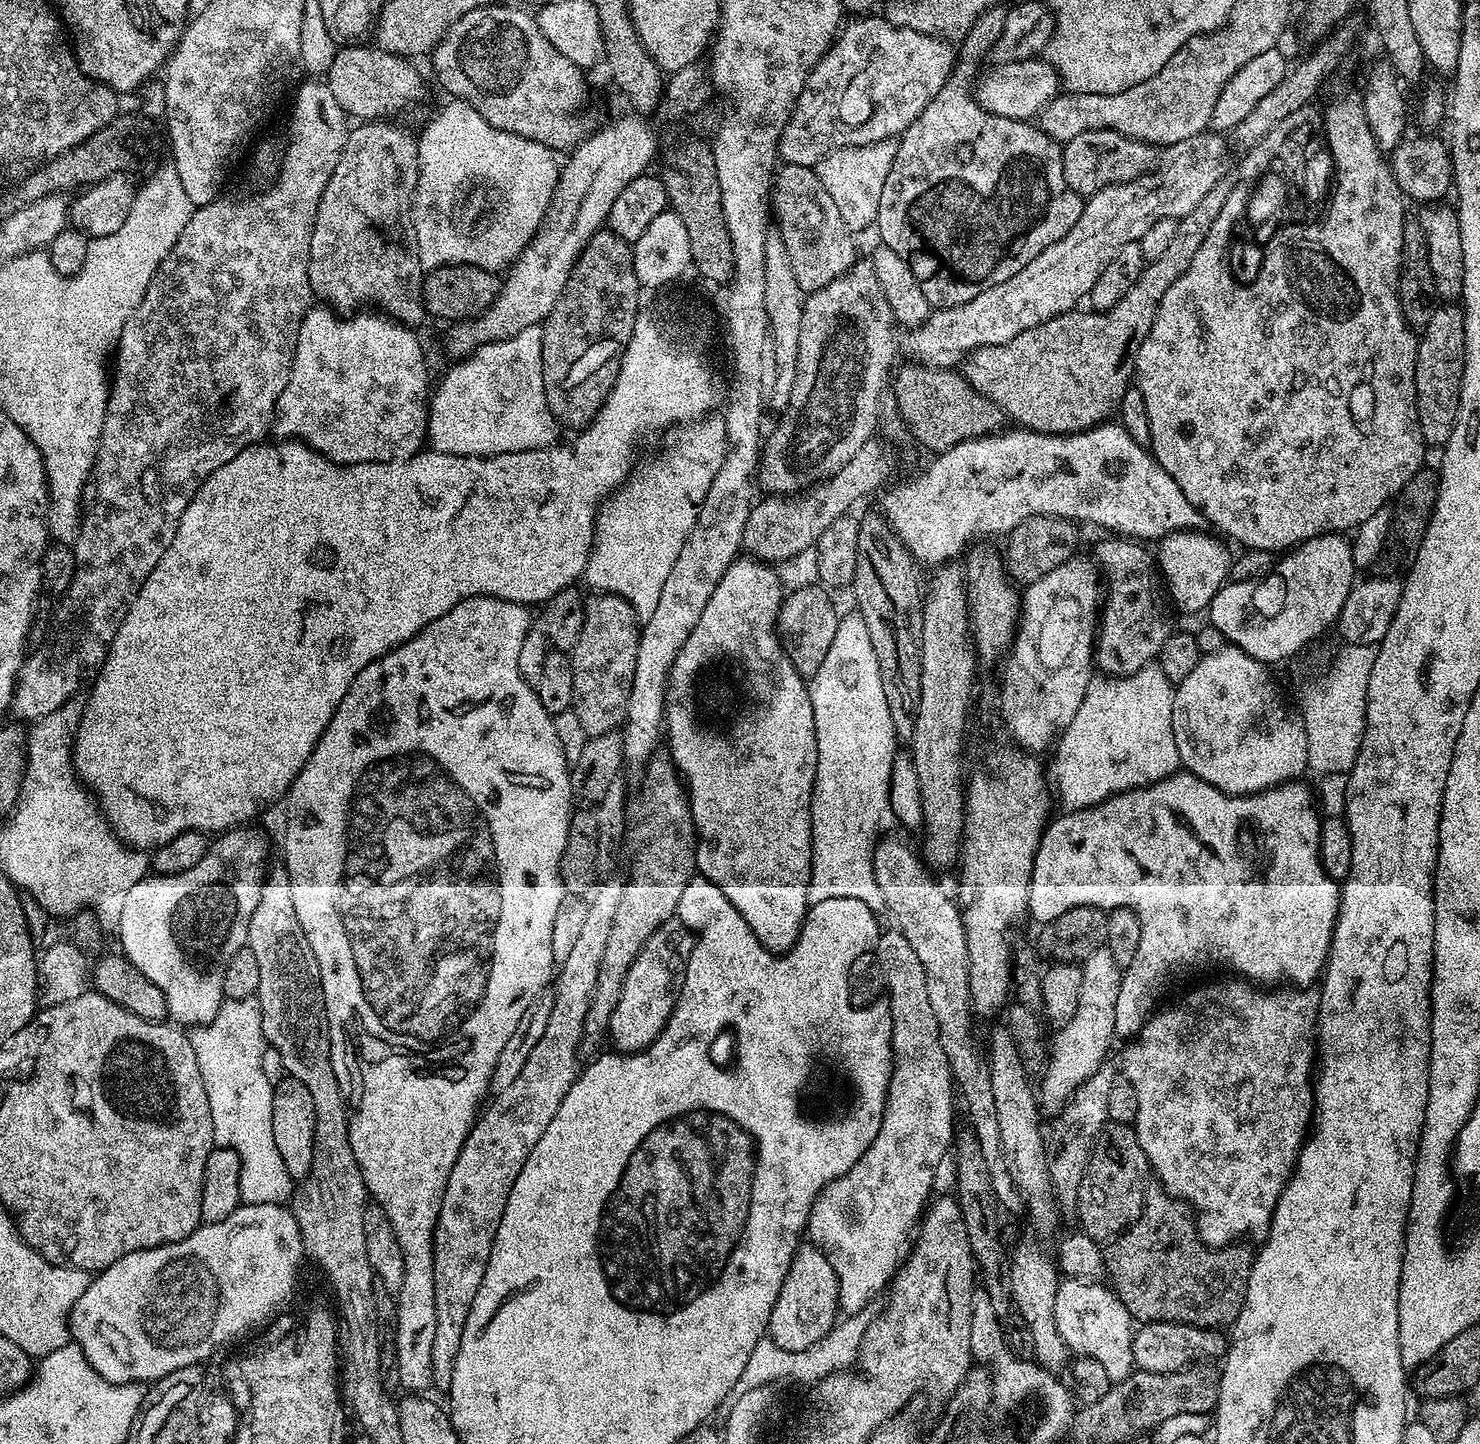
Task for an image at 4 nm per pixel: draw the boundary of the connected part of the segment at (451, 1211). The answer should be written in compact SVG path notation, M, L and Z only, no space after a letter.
M605 879L591 893L587 901L586 923L582 925L580 936L570 949L566 962L559 965L555 973L546 1034L542 1034L542 1038L538 1038L538 1046L530 1050L530 1058L526 1066L522 1066L522 1074L518 1074L506 1090L495 1093L496 1101L479 1113L476 1123L468 1131L464 1149L450 1170L432 1239L434 1350L430 1354L430 1362L432 1383L437 1389L447 1390L452 1385L458 1346L462 1346L462 1330L466 1330L466 1318L470 1318L474 1294L478 1294L478 1286L482 1286L482 1274L486 1274L486 1262L506 1210L506 1198L510 1198L510 1190L518 1174L522 1174L522 1166L526 1166L530 1150L538 1146L538 1138L542 1138L546 1126L550 1126L550 1118L558 1114L562 1098L566 1098L578 1075L576 1051L584 1036L584 1019L596 989L602 954L606 954L606 938L610 938L614 914L624 893L624 884L614 879Z

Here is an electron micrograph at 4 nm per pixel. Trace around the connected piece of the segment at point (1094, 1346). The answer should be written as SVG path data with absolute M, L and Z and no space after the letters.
M1068 1278L1054 1298L1054 1322L1065 1349L1076 1356L1095 1358L1114 1382L1124 1380L1136 1368L1132 1334L1134 1321L1111 1287L1084 1278Z

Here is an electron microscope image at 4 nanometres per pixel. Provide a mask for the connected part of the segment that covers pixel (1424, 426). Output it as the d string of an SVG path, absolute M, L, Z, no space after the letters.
M1452 302L1440 307L1433 311L1430 322L1419 333L1418 343L1414 348L1416 354L1416 413L1422 430L1422 438L1425 445L1428 446L1443 446L1450 438L1450 434L1454 434L1454 426L1460 409L1460 387L1464 377L1464 309Z

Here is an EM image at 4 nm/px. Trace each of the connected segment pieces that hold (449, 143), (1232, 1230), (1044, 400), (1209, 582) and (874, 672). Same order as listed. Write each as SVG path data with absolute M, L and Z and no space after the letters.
M452 98L447 102L449 104L429 122L428 129L422 134L419 133L416 142L418 146L418 182L412 195L412 239L416 255L420 257L420 267L424 270L431 270L469 262L488 262L484 260L515 261L522 251L520 236L524 236L523 238L535 236L546 219L546 213L550 208L550 198L555 194L556 184L560 181L561 165L558 160L556 164L557 153L530 138L522 138L518 134L510 134L506 130L498 130L494 126L490 126L490 122L486 122L486 118L482 118L478 114L478 110L474 110L474 106L470 106L464 100Z
M1228 978L1232 980L1220 980L1217 984L1204 984L1201 988L1196 988L1193 992L1188 992L1184 996L1184 1004L1172 1004L1169 1008L1153 1011L1148 1020L1140 1028L1140 1033L1131 1041L1132 1044L1124 1052L1124 1068L1122 1075L1130 1078L1130 1086L1134 1086L1134 1090L1138 1093L1138 1112L1134 1121L1136 1137L1138 1138L1138 1146L1142 1146L1142 1154L1146 1154L1148 1159L1148 1167L1153 1177L1157 1176L1159 1187L1165 1192L1169 1192L1171 1196L1175 1196L1177 1200L1184 1201L1189 1208L1192 1209L1196 1218L1196 1230L1200 1233L1201 1240L1208 1245L1209 1248L1224 1248L1227 1244L1235 1244L1245 1239L1244 1235L1249 1232L1252 1236L1263 1238L1268 1235L1268 1228L1272 1224L1272 1215L1276 1209L1278 1198L1284 1189L1287 1188L1288 1182L1292 1176L1292 1170L1296 1167L1296 1155L1304 1146L1304 1141L1310 1132L1310 1125L1314 1120L1314 1065L1318 1060L1318 1045L1316 1042L1316 1018L1318 1015L1318 996L1312 990L1288 990L1292 992L1259 992L1259 987L1253 986L1244 978Z
M1231 179L1219 180L1214 190L1210 190L1210 194L1206 194L1206 198L1202 198L1202 202L1198 202L1198 206L1190 210L1190 214L1176 221L1178 230L1171 245L1163 252L1162 258L1145 263L1138 282L1130 286L1130 290L1126 290L1126 298L1122 298L1122 302L1118 302L1109 312L1063 312L1062 315L1047 320L1036 328L1018 334L1018 338L1010 338L1010 342L977 348L976 351L968 353L963 361L964 379L978 390L978 394L990 398L990 402L997 404L1006 413L1009 421L1017 420L1021 429L1030 432L1072 436L1076 432L1084 432L1087 428L1111 421L1117 415L1122 394L1126 394L1126 390L1133 383L1136 355L1146 334L1150 334L1150 326L1154 326L1154 318L1158 314L1158 306L1166 290L1170 290L1170 286L1174 286L1174 282L1178 282L1178 278L1186 274L1198 246L1202 246L1210 226L1214 226L1214 218L1218 218L1218 213L1222 211L1232 186Z
M1189 530L1171 532L1159 541L1158 572L1168 583L1168 592L1176 603L1177 613L1203 613L1229 579L1233 562L1233 557L1228 556L1229 545L1223 539L1212 536L1207 536L1204 530Z
M852 614L839 621L834 630L834 638L830 642L830 650L826 650L826 658L822 666L807 681L810 706L814 716L814 734L816 735L816 777L812 783L812 878L810 883L816 887L816 897L812 904L826 902L824 892L856 892L856 898L862 896L862 902L872 900L872 896L880 896L878 882L874 878L872 869L872 849L876 847L882 834L888 828L888 823L893 823L894 817L891 810L891 778L892 767L898 755L898 737L894 730L894 722L890 718L890 706L886 706L886 690L882 690L882 674L878 654L874 654L874 642L870 642L870 630L866 630L866 622L858 614Z

